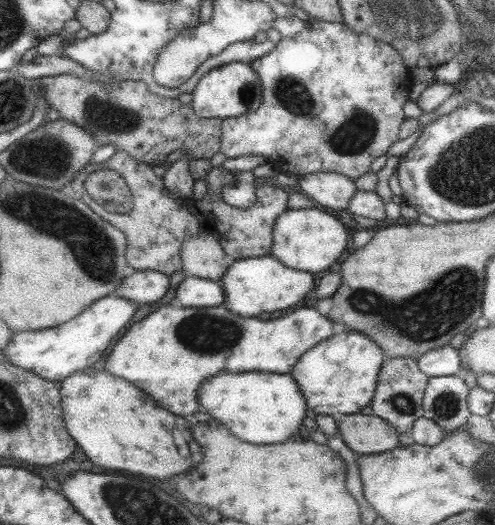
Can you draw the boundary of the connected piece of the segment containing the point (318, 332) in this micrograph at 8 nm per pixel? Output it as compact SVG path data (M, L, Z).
M223 304L215 308L195 308L195 310L193 307L161 306L159 310L147 314L143 320L135 322L123 334L123 338L113 346L105 359L103 370L135 384L137 388L141 388L151 396L161 408L191 420L195 412L201 411L198 410L197 388L209 376L215 376L219 372L251 372L251 370L287 374L303 352L338 330L339 327L318 313L315 307L297 308L295 312L275 320L259 320L259 318L241 318L225 309Z

